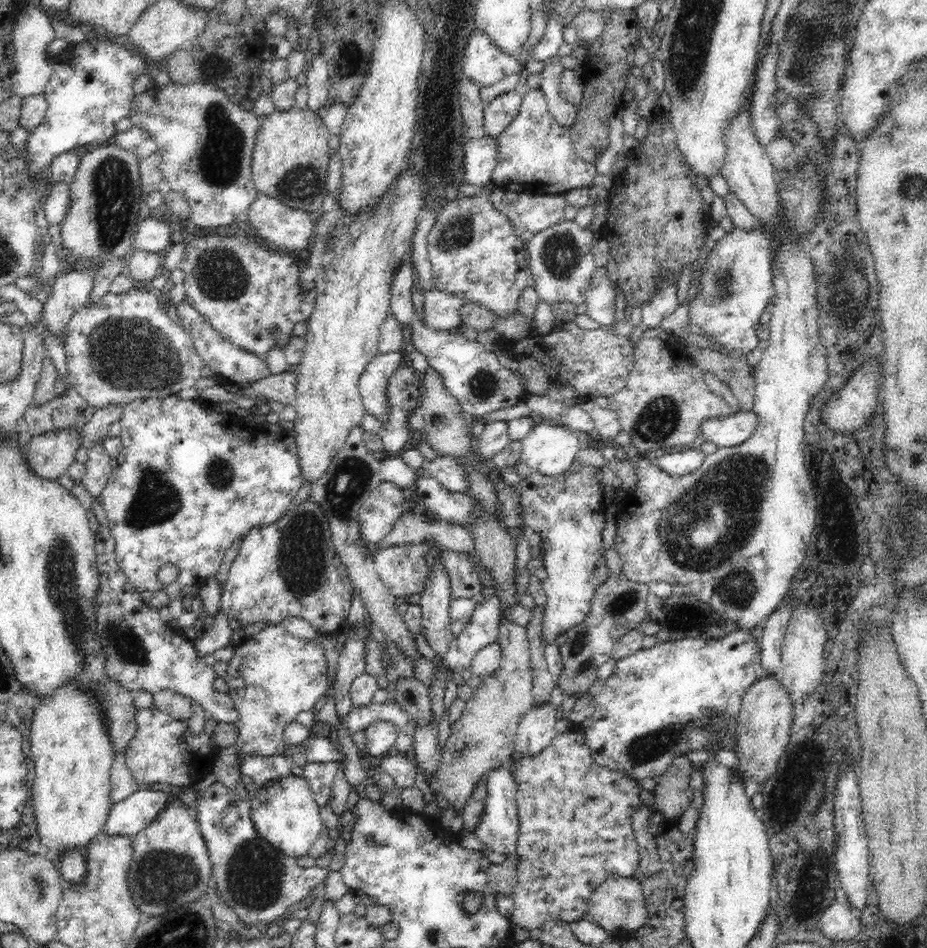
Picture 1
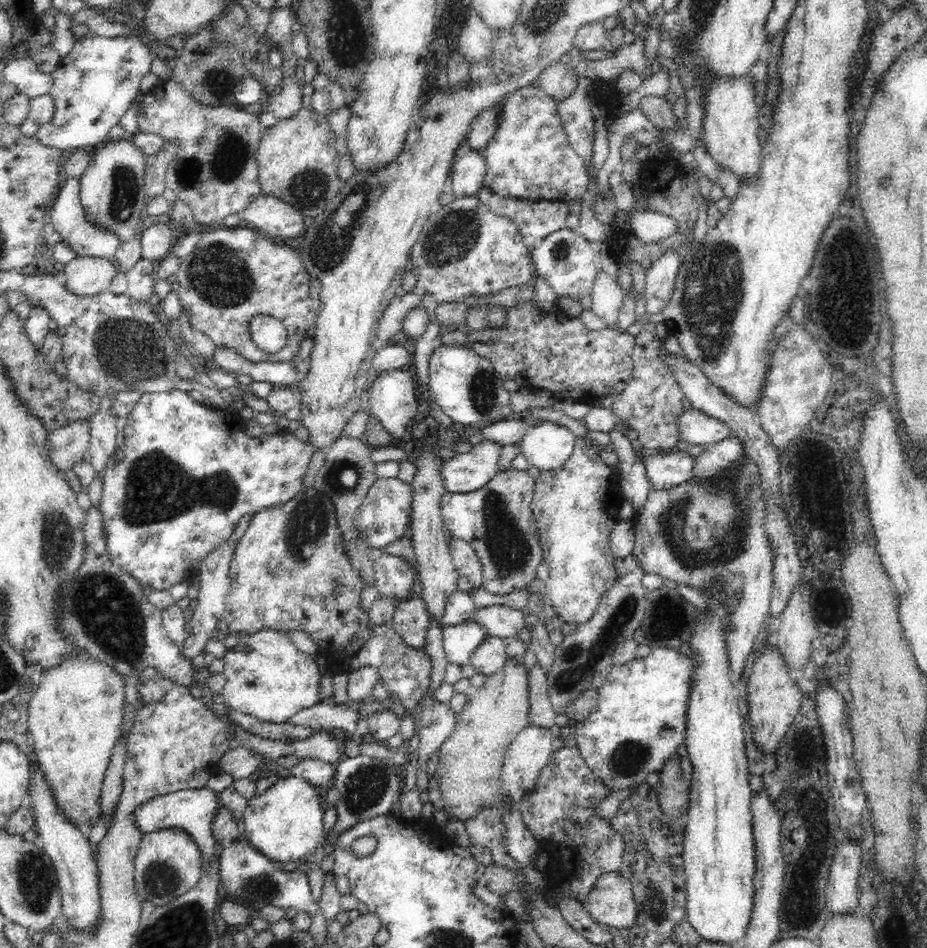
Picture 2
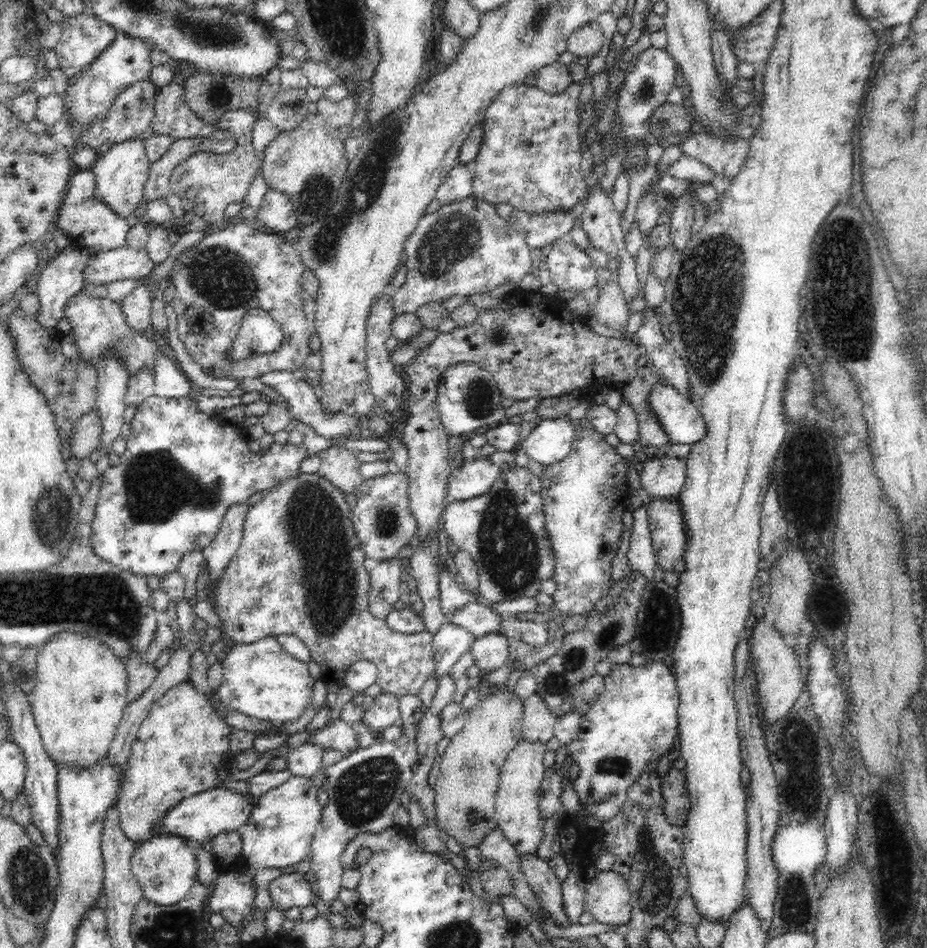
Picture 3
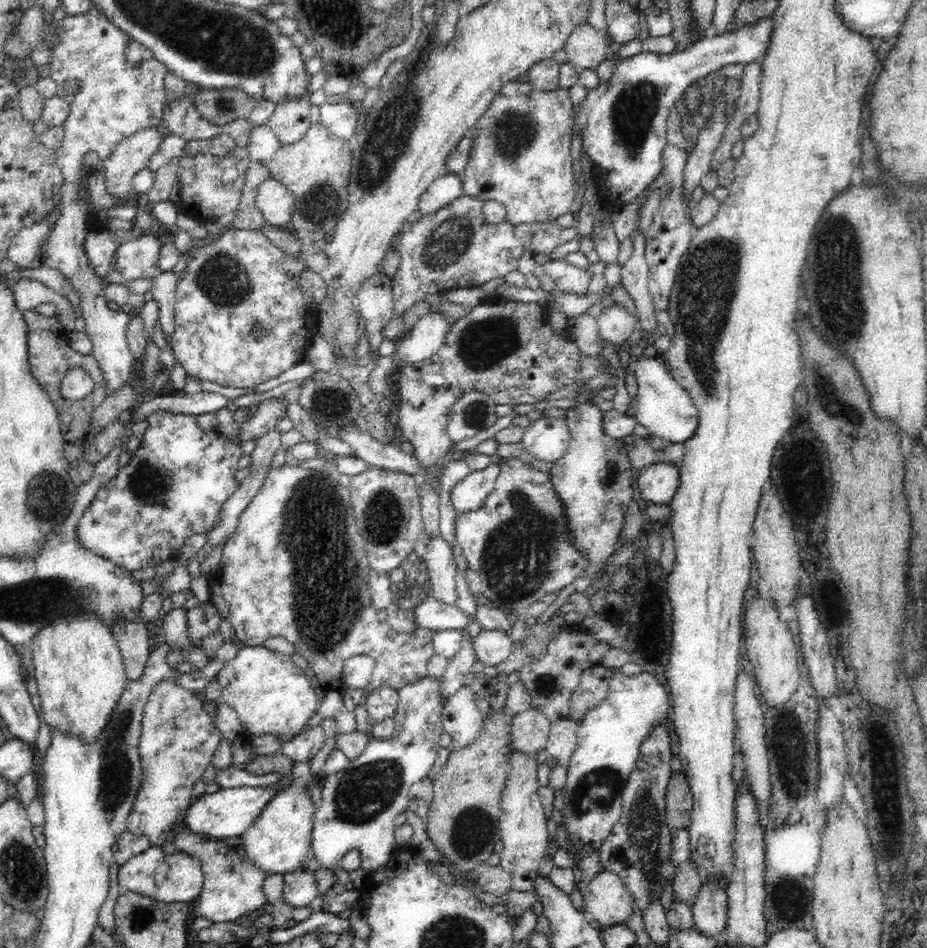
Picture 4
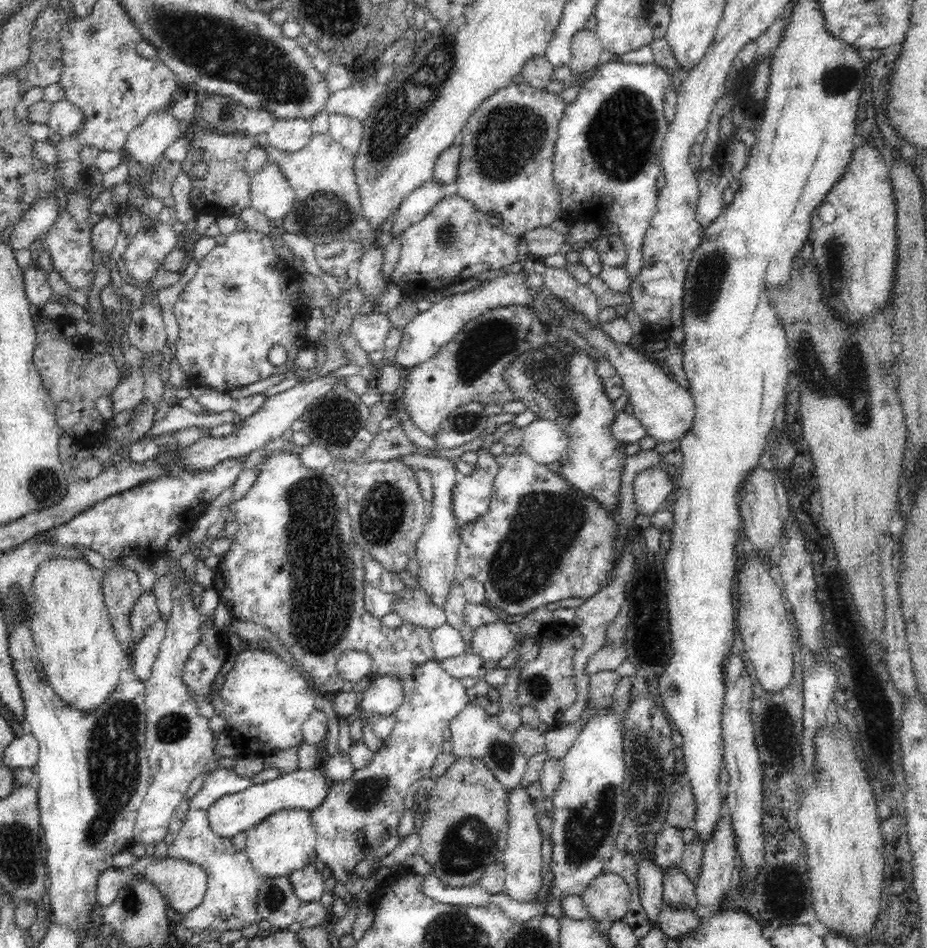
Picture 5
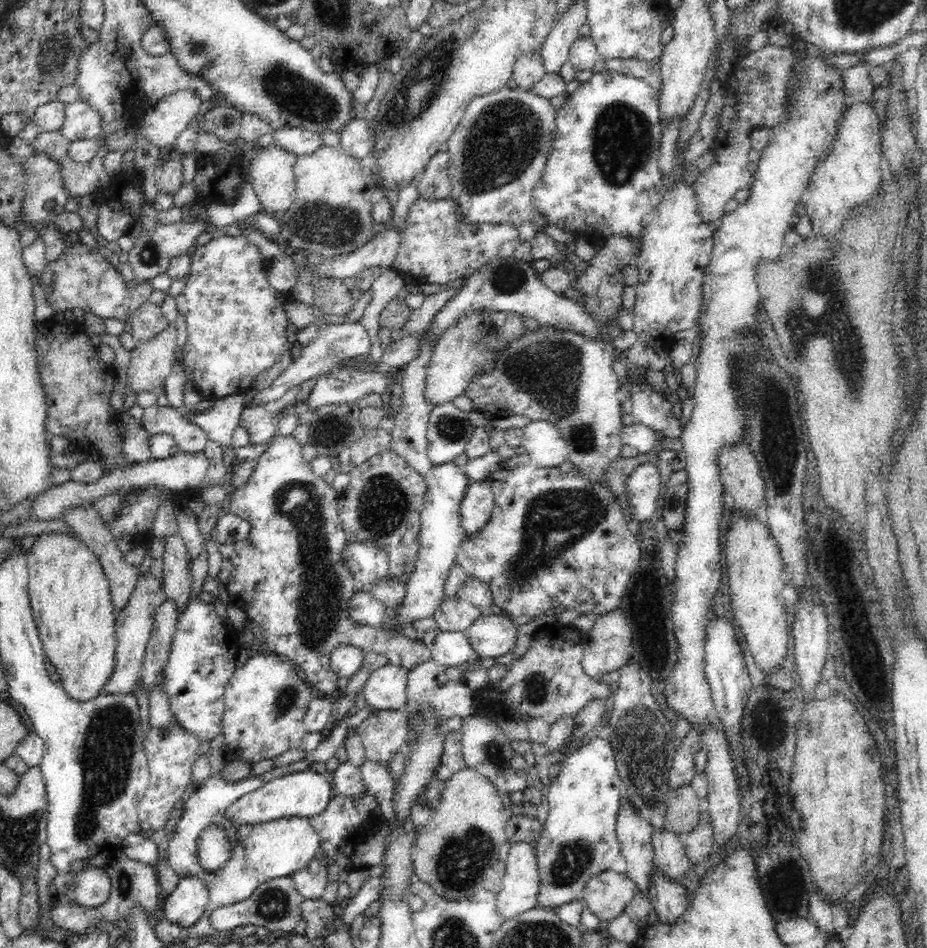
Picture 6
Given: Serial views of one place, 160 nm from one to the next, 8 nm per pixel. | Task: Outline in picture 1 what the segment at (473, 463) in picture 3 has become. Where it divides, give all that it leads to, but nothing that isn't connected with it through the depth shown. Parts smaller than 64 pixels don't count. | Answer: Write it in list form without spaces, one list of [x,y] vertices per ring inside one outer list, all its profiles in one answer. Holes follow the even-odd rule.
[[[493,421],[487,423],[482,434],[475,444],[475,454],[480,462],[480,473],[488,473],[492,469],[491,460],[504,446],[511,442],[508,436],[508,423],[506,421]],[[439,456],[433,461],[425,460],[422,468],[427,474],[436,478],[446,490],[465,492],[468,481],[465,479],[464,467],[449,456]]]

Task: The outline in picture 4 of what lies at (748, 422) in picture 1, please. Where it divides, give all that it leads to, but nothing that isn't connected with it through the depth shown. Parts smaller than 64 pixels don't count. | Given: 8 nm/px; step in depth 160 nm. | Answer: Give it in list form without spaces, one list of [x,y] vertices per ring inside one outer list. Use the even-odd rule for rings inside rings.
[[[647,352],[642,356],[630,358],[629,368],[634,372],[638,385],[637,406],[633,410],[637,422],[645,426],[654,437],[664,438],[671,443],[683,443],[690,438],[699,424],[699,412],[691,401],[692,397],[672,376],[664,358]]]

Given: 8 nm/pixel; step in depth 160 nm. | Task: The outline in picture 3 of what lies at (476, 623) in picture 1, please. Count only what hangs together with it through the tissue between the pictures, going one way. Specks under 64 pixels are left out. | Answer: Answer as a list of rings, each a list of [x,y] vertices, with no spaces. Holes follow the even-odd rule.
[[[444,622],[440,626],[432,640],[436,660],[434,677],[437,683],[465,654],[464,652],[470,650],[475,639],[470,631],[454,623]]]

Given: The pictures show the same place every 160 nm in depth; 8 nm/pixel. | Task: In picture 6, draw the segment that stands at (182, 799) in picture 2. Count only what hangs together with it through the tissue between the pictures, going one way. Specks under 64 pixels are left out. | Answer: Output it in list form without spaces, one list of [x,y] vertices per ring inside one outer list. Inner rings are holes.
[[[312,770],[292,772],[274,778],[254,792],[242,796],[230,803],[225,810],[225,817],[236,824],[258,824],[280,817],[313,817],[320,814],[334,796],[329,777]]]

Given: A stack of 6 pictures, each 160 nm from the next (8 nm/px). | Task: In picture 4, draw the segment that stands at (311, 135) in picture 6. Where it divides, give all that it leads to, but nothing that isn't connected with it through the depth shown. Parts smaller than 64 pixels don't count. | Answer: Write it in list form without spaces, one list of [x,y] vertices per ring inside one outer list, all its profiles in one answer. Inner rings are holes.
[[[298,98],[298,100],[282,100],[277,104],[276,110],[270,120],[266,122],[280,144],[292,144],[298,142],[311,125],[309,98]]]

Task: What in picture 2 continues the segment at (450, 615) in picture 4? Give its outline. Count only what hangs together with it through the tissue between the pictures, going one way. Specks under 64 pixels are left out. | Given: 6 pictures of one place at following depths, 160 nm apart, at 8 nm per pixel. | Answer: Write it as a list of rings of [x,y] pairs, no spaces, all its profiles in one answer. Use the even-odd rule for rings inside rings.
[[[491,605],[476,608],[472,618],[488,631],[488,636],[509,640],[525,625],[524,612],[510,606]]]

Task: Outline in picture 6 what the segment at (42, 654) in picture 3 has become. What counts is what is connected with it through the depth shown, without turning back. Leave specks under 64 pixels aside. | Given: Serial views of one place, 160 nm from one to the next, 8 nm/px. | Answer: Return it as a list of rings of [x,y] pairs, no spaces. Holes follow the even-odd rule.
[[[42,533],[27,556],[29,568],[28,593],[34,613],[38,634],[46,654],[59,674],[66,694],[78,702],[94,700],[110,680],[114,672],[117,638],[116,614],[112,606],[110,584],[98,557],[86,547],[78,536],[65,533]]]

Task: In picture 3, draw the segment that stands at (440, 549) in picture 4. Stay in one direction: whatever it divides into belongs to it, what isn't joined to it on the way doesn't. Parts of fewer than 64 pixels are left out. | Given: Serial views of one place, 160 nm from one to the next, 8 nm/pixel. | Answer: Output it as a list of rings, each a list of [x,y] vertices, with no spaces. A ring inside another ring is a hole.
[[[446,565],[439,576],[439,599],[443,616],[452,616],[454,612],[470,603],[476,596],[465,590],[458,579],[450,576]]]

